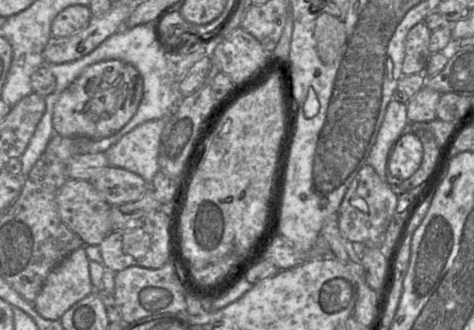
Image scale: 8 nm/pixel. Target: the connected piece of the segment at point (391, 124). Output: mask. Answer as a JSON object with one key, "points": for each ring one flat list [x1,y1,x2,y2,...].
{"points":[[391,100,379,130,375,144,367,159,383,181,386,181,386,170,389,155,409,123,407,104]]}

